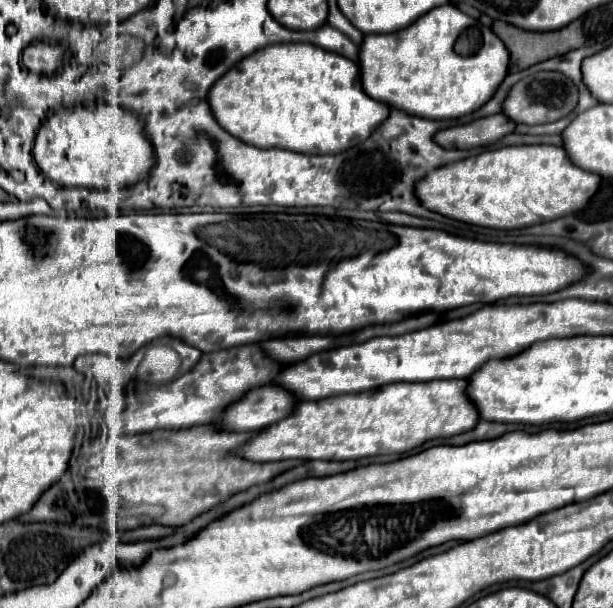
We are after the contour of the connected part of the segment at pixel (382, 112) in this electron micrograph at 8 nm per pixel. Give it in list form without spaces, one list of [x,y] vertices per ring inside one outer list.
[[[273,44],[255,50],[247,58],[239,60],[227,76],[221,76],[207,94],[207,102],[215,120],[223,124],[223,130],[237,136],[257,148],[283,148],[301,154],[331,154],[359,144],[371,134],[375,124],[381,124],[389,116],[389,106],[371,100],[359,84],[359,66],[345,56],[327,52],[315,44]]]

